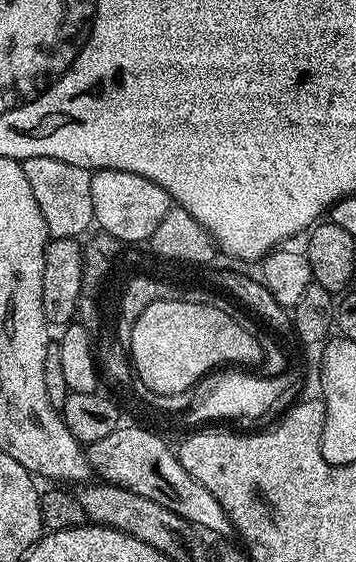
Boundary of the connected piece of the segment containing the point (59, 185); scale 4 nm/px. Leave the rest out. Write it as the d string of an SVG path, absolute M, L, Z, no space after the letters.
M39 156L22 162L24 175L31 191L38 200L39 209L43 212L44 222L47 223L50 238L71 238L82 236L82 232L93 220L93 206L91 204L92 172L83 167L76 167L71 163L64 163L59 159L49 159Z

